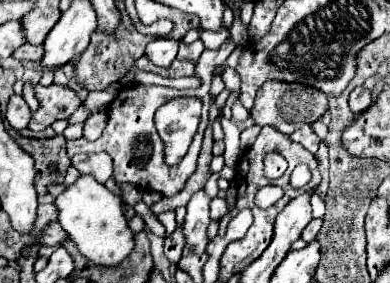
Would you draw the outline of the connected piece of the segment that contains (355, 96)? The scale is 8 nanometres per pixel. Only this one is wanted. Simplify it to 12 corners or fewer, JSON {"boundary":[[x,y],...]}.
{"boundary":[[356,86],[350,92],[350,110],[362,114],[372,106],[370,90]]}

